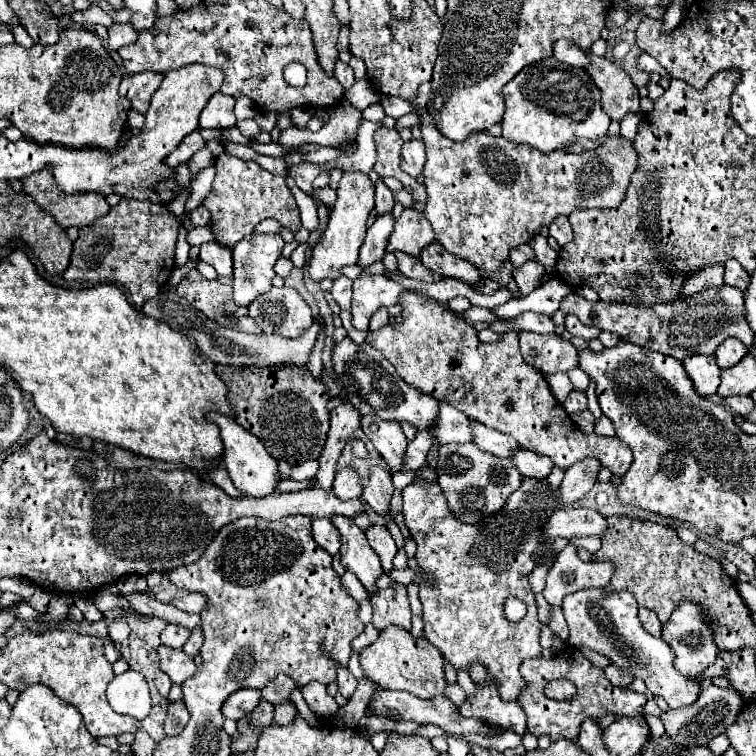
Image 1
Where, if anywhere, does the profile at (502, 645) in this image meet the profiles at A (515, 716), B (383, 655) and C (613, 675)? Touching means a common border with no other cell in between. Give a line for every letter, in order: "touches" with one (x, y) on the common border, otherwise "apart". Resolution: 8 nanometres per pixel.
A: touches (498, 691)
B: touches (434, 645)
C: apart

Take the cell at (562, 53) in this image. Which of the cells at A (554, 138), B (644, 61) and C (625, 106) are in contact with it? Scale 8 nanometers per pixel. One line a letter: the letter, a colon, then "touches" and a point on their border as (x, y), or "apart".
A: touches (568, 63)
B: apart
C: touches (589, 59)

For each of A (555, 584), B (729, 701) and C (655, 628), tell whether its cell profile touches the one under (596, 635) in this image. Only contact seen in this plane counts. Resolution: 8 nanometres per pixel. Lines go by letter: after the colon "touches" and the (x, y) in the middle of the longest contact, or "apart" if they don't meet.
A: touches (580, 589)
B: touches (688, 706)
C: touches (643, 626)

